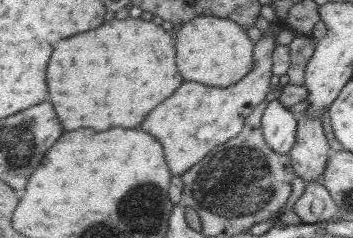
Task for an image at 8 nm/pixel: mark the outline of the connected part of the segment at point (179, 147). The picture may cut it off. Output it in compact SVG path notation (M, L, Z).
M270 27L268 33L258 40L253 49L253 67L246 77L238 80L238 83L222 89L186 81L170 99L154 107L146 121L142 121L142 129L154 135L164 145L166 163L172 175L182 175L184 171L188 171L188 167L196 165L204 155L208 155L212 147L220 146L221 143L238 136L250 112L265 101L266 95L271 91L272 53L278 44L274 35L276 33Z

